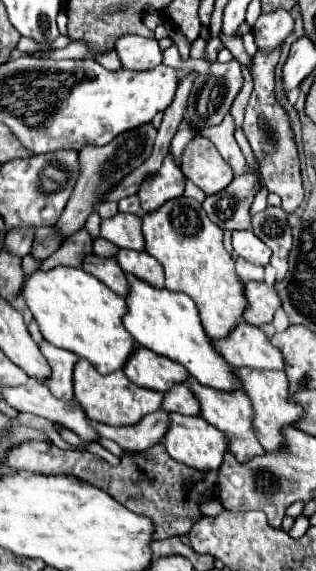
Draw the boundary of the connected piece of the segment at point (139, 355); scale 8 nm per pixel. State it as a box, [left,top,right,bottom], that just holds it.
[122,346,188,392]

